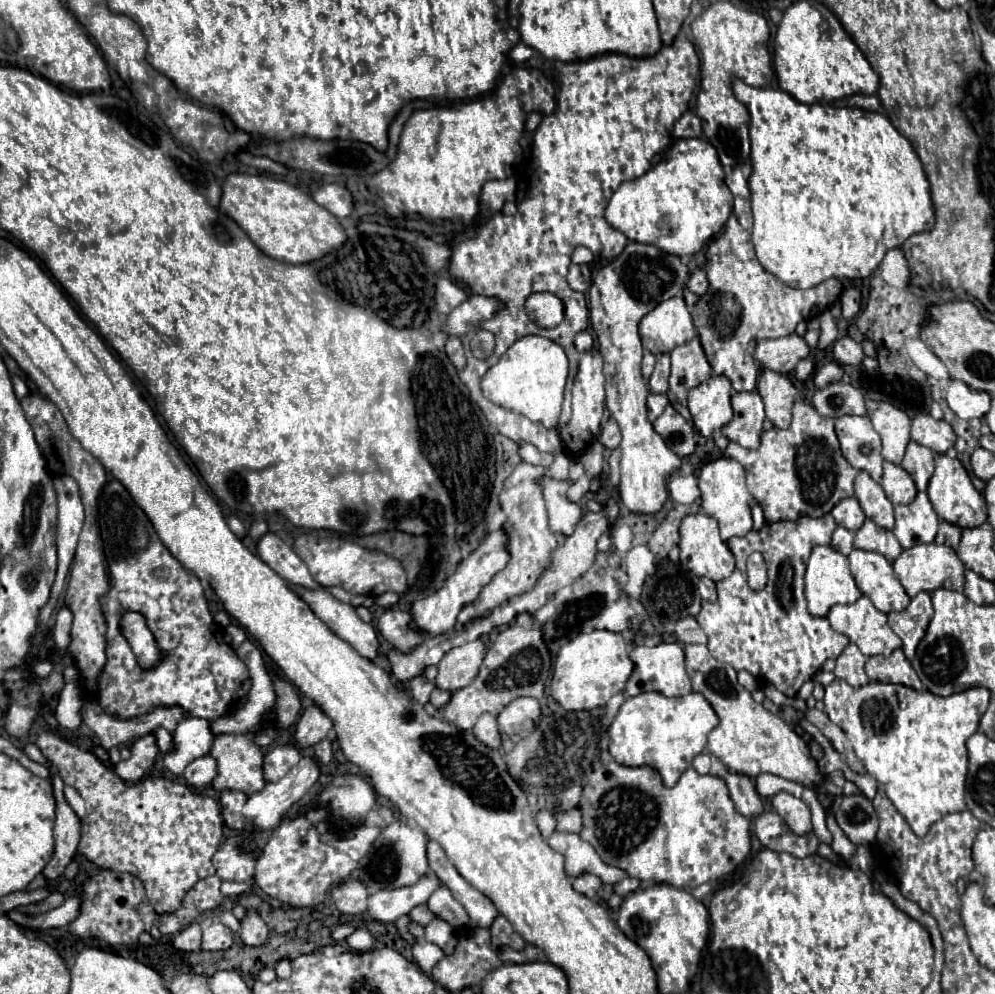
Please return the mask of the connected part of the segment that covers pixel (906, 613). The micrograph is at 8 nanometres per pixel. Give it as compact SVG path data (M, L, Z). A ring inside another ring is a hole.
M921 592L915 598L911 598L905 610L889 612L889 626L903 640L903 652L909 660L915 656L917 644L925 636L931 616L933 616L933 606L931 606L931 596L927 592Z

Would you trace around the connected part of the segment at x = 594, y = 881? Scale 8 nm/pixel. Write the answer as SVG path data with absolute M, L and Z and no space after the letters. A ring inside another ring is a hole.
M581 874L573 880L573 888L581 894L585 894L587 898L595 898L597 896L597 890L601 888L601 880L593 874Z

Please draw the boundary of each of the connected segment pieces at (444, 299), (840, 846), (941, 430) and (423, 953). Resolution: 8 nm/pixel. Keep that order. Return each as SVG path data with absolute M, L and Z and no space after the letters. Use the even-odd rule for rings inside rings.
M439 278L435 286L437 286L437 294L435 294L437 312L441 314L449 314L455 306L459 306L463 300L469 298L467 290L451 278Z
M831 814L827 816L827 828L829 828L831 834L833 834L833 844L831 844L831 848L833 848L839 856L843 856L845 860L851 860L851 858L855 856L855 852L857 852L857 846L851 844L851 840L847 840L847 836L845 836L843 830L837 826L837 822L835 822L835 818L833 818Z
M917 414L911 424L911 440L945 454L955 444L955 432L945 420L935 420L931 414Z
M417 942L413 946L413 958L419 964L419 968L427 974L431 974L431 970L435 968L435 964L443 958L443 950L435 944L425 944L425 942Z

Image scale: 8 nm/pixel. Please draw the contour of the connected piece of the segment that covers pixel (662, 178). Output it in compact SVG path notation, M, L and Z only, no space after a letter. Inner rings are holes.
M683 138L673 142L667 156L649 172L645 172L641 178L623 182L619 190L611 196L607 208L605 208L605 220L621 230L629 240L637 240L643 244L655 244L657 248L671 252L675 256L695 254L699 252L717 234L727 218L731 216L733 208L733 196L723 180L723 168L717 158L717 150L711 142L705 138Z

